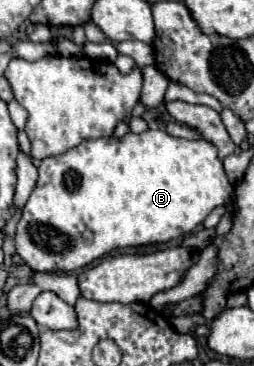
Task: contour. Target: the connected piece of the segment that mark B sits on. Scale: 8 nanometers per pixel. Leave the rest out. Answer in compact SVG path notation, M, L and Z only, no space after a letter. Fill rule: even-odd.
M148 129L140 135L134 133L126 133L124 137L116 139L116 137L102 137L96 141L82 141L76 149L68 149L62 155L56 157L46 157L40 161L38 165L38 183L30 195L30 199L26 201L24 209L22 209L22 217L18 221L16 227L16 251L22 257L22 261L32 269L32 271L44 271L44 273L52 273L52 271L76 271L76 269L84 269L88 265L92 265L94 261L102 259L104 255L116 251L116 249L128 249L128 247L140 247L140 245L160 245L160 243L168 243L172 239L180 239L182 233L190 233L194 231L198 225L202 225L202 221L212 213L212 209L220 207L220 205L230 205L232 203L232 183L224 171L224 165L218 157L218 149L206 141L206 139L180 139L180 137L172 137L162 129Z

